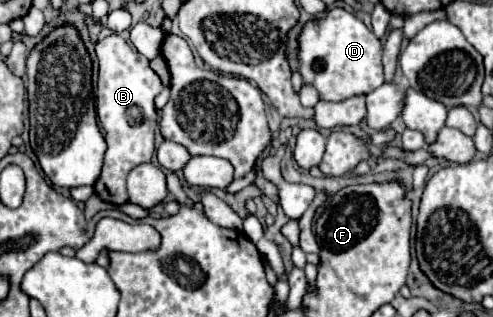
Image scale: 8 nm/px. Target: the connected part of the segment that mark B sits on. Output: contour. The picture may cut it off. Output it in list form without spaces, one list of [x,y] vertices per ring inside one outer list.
[[[110,34],[96,42],[98,56],[98,90],[96,90],[96,112],[104,128],[104,138],[108,144],[102,174],[94,192],[110,202],[124,204],[128,202],[126,194],[126,176],[128,172],[144,162],[150,162],[154,154],[154,130],[158,124],[158,112],[154,98],[162,92],[160,76],[150,68],[150,60],[132,48],[118,34]]]

